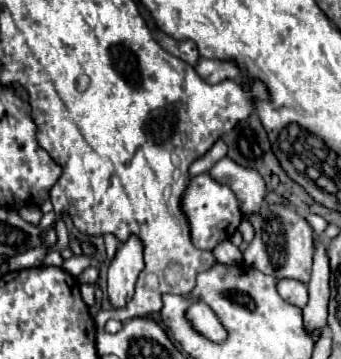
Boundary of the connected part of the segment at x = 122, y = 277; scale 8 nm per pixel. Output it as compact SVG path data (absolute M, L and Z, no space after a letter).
M131 236L125 244L117 248L117 254L109 266L107 276L107 296L115 310L125 308L135 290L135 280L143 270L143 244L139 238Z

